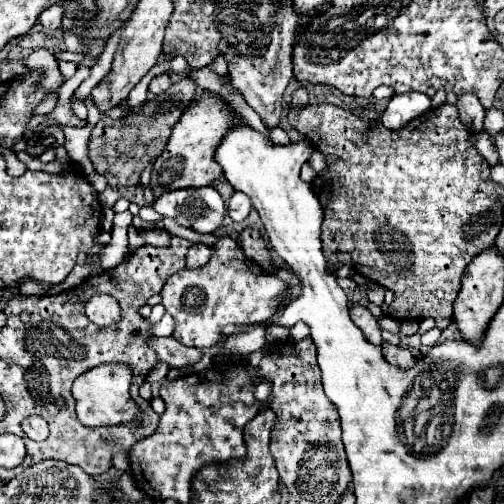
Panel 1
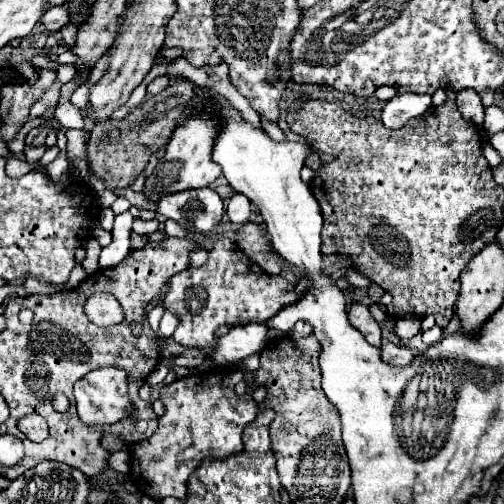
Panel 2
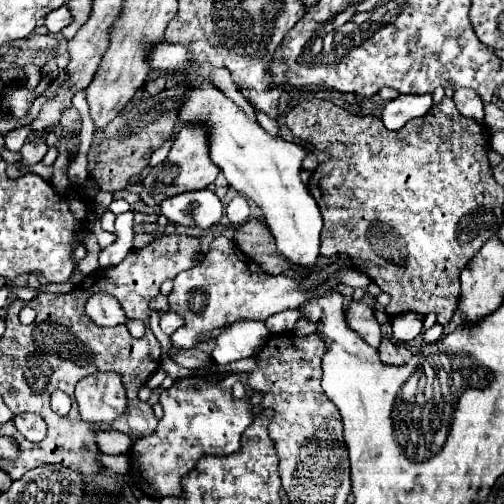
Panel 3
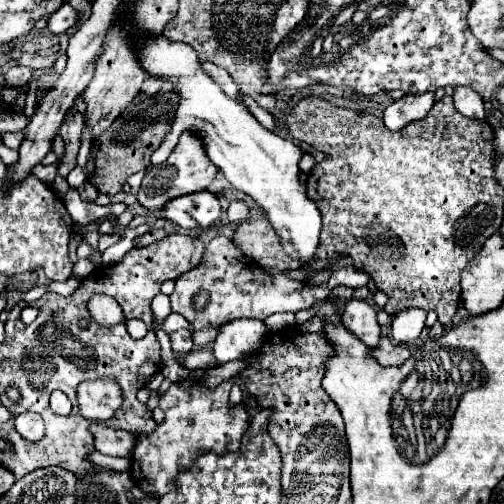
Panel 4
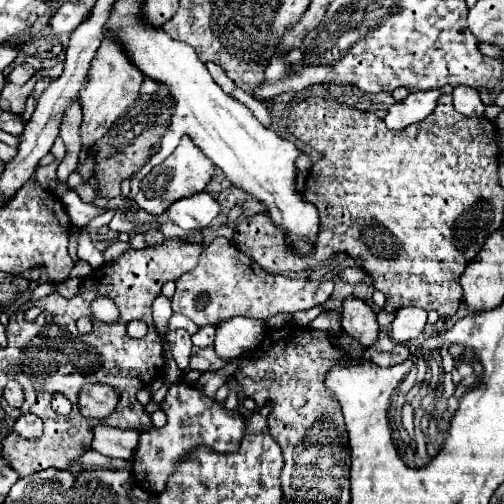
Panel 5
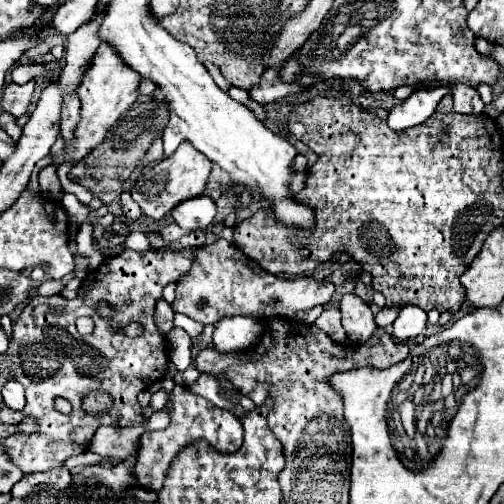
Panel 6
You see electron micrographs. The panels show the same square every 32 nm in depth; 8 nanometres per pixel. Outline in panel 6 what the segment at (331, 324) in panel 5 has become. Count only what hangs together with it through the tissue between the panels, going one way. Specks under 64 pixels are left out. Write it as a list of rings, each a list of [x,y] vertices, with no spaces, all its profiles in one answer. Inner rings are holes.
[[[338,308],[324,310],[322,314],[316,318],[314,326],[320,328],[320,330],[324,330],[324,332],[330,334],[330,336],[334,334],[334,340],[336,340],[336,342],[344,342],[344,340],[346,340],[346,332],[344,332],[344,328],[342,328],[342,324],[340,324],[340,310]]]

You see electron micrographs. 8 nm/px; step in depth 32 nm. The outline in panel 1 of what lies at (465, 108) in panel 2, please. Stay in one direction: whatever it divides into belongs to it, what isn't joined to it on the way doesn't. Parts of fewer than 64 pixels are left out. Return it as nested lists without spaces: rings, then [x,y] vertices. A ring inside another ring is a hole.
[[[464,94],[458,98],[458,114],[462,124],[466,124],[470,128],[470,132],[480,132],[482,124],[484,124],[484,108],[480,104],[480,100],[472,94]]]

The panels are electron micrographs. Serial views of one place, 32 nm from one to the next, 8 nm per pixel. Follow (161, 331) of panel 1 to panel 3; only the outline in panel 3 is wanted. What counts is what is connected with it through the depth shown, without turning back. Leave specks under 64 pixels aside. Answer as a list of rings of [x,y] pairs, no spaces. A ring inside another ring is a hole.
[[[166,312],[166,314],[162,316],[162,320],[160,320],[160,328],[162,328],[166,334],[172,334],[176,328],[180,328],[180,324],[182,324],[182,320],[180,320],[180,316],[176,316],[174,312]]]

